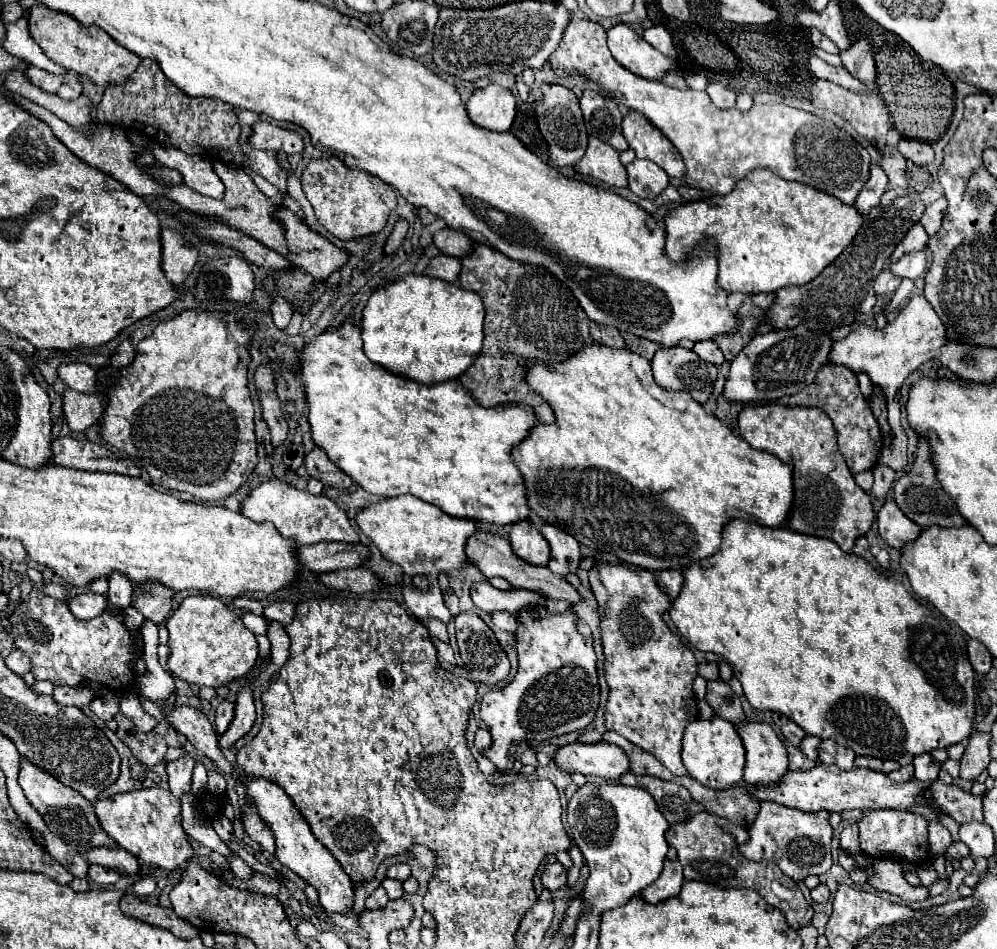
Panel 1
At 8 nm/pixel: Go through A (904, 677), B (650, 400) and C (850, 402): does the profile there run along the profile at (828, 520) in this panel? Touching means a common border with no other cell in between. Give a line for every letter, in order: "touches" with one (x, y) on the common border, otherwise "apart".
A: touches (819, 537)
B: touches (779, 459)
C: touches (833, 427)

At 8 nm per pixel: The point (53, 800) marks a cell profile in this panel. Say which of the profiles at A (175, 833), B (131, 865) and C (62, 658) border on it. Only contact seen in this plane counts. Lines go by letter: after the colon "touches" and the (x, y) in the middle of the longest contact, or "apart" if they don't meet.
A: touches (102, 827)
B: touches (100, 847)
C: apart

